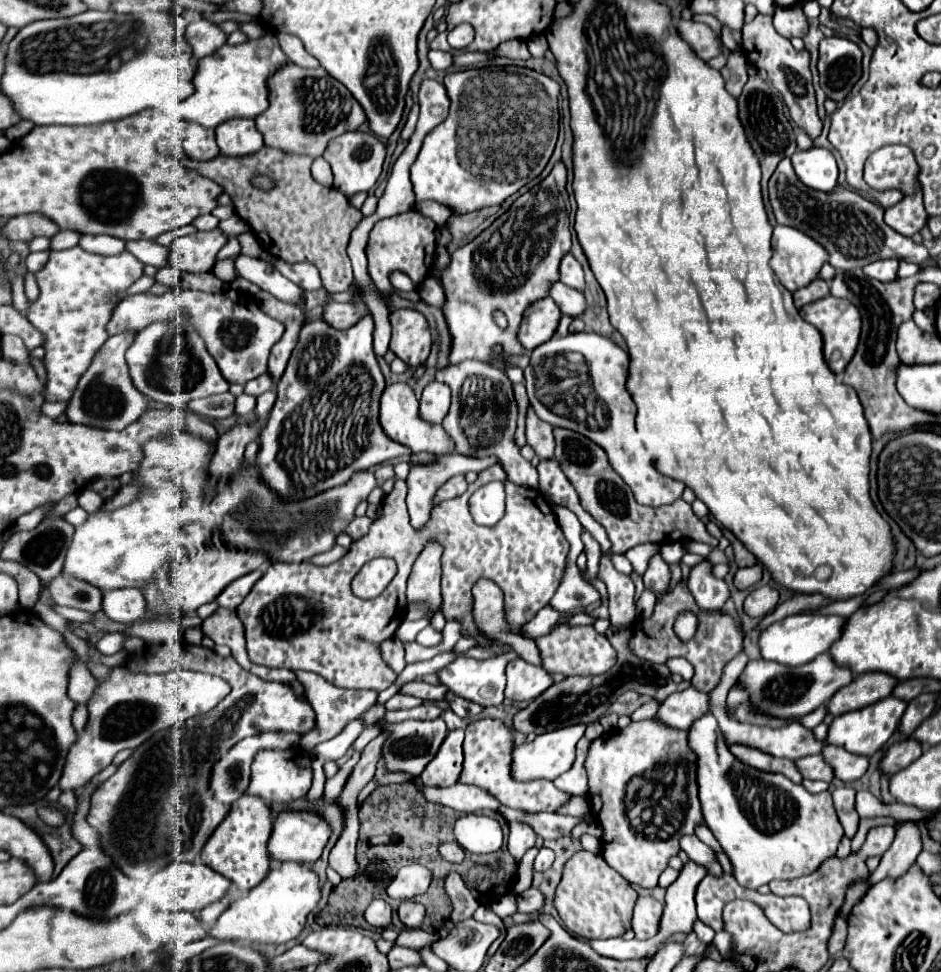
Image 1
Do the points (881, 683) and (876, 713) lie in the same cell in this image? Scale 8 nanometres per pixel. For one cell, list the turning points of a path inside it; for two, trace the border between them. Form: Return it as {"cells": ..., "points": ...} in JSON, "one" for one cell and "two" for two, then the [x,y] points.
{"cells":"two","points":[[836,717],[853,710],[866,708],[892,695]]}

